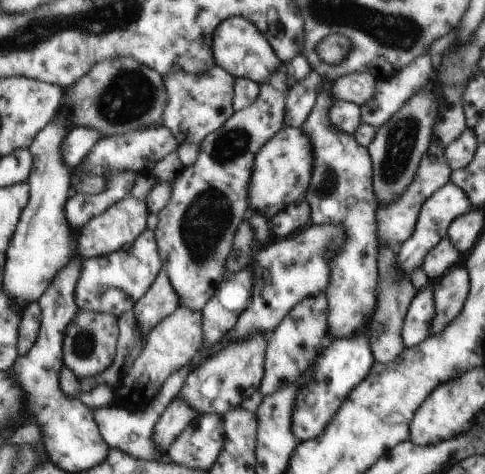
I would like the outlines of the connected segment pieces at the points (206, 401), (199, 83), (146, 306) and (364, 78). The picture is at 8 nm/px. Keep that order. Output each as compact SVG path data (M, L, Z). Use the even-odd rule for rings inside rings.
M257 333L244 341L231 343L216 355L206 358L186 378L179 397L198 415L224 416L241 402L260 390L264 377L264 356L267 348L266 335Z
M216 65L203 74L174 71L162 76L165 90L168 91L168 105L165 107L161 124L170 130L179 144L193 143L200 146L214 130L220 129L235 114L235 78L224 68Z
M163 267L146 294L134 305L138 333L147 336L164 318L173 314L180 303L180 296Z
M372 72L351 73L338 78L331 86L335 101L349 101L362 107L375 94L376 78Z

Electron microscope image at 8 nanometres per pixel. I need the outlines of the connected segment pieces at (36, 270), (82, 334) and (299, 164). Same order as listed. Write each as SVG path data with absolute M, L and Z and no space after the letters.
M57 112L55 118L34 138L32 145L28 148L33 156L33 171L26 180L30 186L30 198L28 205L21 214L17 228L12 237L8 249L8 258L4 269L4 285L2 291L6 292L12 300L24 309L24 306L38 302L45 291L52 285L54 278L71 261L75 259L90 259L111 254L124 248L126 244L132 243L140 234L147 229L147 217L149 209L145 202L130 195L119 201L117 205L110 206L103 214L92 218L88 224L81 229L73 228L65 215L65 206L73 194L71 188L70 166L64 160L62 144L68 136L69 123Z
M79 309L70 334L66 334L66 367L78 380L97 377L104 373L115 359L117 342L120 340L118 318L109 313L94 313Z
M284 126L257 154L254 178L249 186L249 209L272 219L282 208L304 200L313 169L313 147L308 136L298 127Z

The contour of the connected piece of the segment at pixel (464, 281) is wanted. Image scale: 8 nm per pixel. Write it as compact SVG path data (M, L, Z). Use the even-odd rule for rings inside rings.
M455 266L434 286L436 318L432 332L446 328L462 310L469 294L469 273L462 266Z

